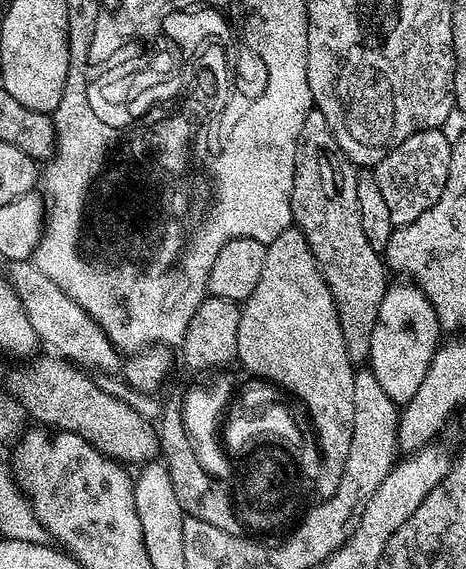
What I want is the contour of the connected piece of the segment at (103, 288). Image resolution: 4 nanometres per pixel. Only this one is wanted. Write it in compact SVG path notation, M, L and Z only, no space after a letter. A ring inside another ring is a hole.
M80 210L75 212L75 221L71 225L45 227L44 236L34 249L31 262L47 277L51 277L59 289L67 293L67 297L75 300L105 330L105 336L113 342L118 352L136 353L154 345L180 344L195 309L206 298L211 260L201 259L201 255L191 249L187 263L175 271L149 271L147 275L135 269L107 271L99 265L83 265L75 251L79 213ZM197 267L205 267L208 271L193 275ZM136 307L141 307L141 311L125 319L125 311L133 311Z

